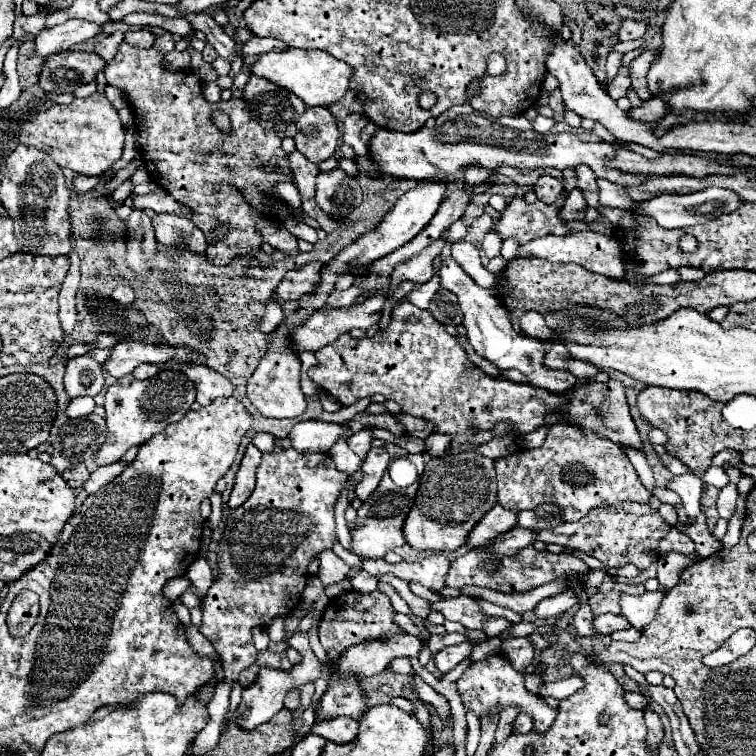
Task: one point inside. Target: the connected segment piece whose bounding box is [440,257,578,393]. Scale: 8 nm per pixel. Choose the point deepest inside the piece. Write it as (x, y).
(488, 328)

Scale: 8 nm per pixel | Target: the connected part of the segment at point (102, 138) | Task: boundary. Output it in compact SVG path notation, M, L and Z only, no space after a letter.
M92 93L84 99L74 99L70 105L54 105L44 113L32 115L20 129L20 143L44 151L60 167L100 177L122 157L124 125L106 95Z

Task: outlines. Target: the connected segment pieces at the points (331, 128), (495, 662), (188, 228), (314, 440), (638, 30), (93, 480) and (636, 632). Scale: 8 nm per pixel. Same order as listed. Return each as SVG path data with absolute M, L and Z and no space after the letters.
M308 107L296 123L296 149L312 163L334 155L338 147L338 123L326 107Z
M490 655L482 661L476 661L472 663L464 675L458 679L458 693L460 693L460 699L464 703L466 709L472 709L478 717L484 713L484 711L490 711L492 707L504 711L506 707L516 707L520 713L526 713L532 717L534 721L534 727L532 731L536 733L544 733L548 731L548 727L552 725L554 717L556 717L556 711L550 709L546 705L546 701L534 693L530 693L524 685L524 677L522 673L518 673L516 669L512 669L510 661L504 657L504 655Z
M156 215L152 219L156 241L166 247L178 247L188 251L204 251L206 237L204 233L184 217L176 215Z
M310 419L296 423L288 439L292 447L300 453L328 453L342 433L344 433L342 425Z
M622 21L622 27L620 27L620 33L618 33L618 39L620 41L630 41L630 39L640 39L644 33L646 33L648 25L642 23L642 21Z
M112 463L112 465L98 467L98 469L90 475L90 479L84 483L84 491L86 491L88 495L96 493L102 485L110 483L110 481L112 481L116 475L120 475L124 469L126 469L126 465L122 465L122 463Z
M632 625L628 629L612 633L612 639L622 639L622 641L638 641L638 637L640 637L640 629L636 629Z

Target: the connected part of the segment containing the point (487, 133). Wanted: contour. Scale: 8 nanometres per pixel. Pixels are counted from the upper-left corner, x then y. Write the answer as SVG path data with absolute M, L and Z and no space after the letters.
M462 103L458 107L452 107L450 111L444 113L444 123L438 119L438 123L430 129L430 127L420 127L416 133L396 133L390 129L378 129L376 135L372 135L372 139L368 141L368 155L370 159L380 167L382 173L392 175L396 179L414 179L414 181L428 181L428 179L450 179L452 175L456 175L458 171L464 171L466 167L472 165L480 165L484 169L488 169L490 173L498 173L498 167L502 165L510 165L514 169L518 169L520 173L528 173L534 169L542 169L542 167L554 167L554 169L568 169L568 167L576 167L580 163L588 165L596 177L602 179L610 179L614 183L620 185L638 185L642 181L646 181L646 177L638 177L638 175L628 175L616 169L610 169L604 165L604 159L608 155L614 155L614 149L610 143L582 143L576 135L572 133L556 133L556 135L538 135L530 121L524 115L514 115L514 117L490 117L484 113L478 113L470 107L470 103Z

